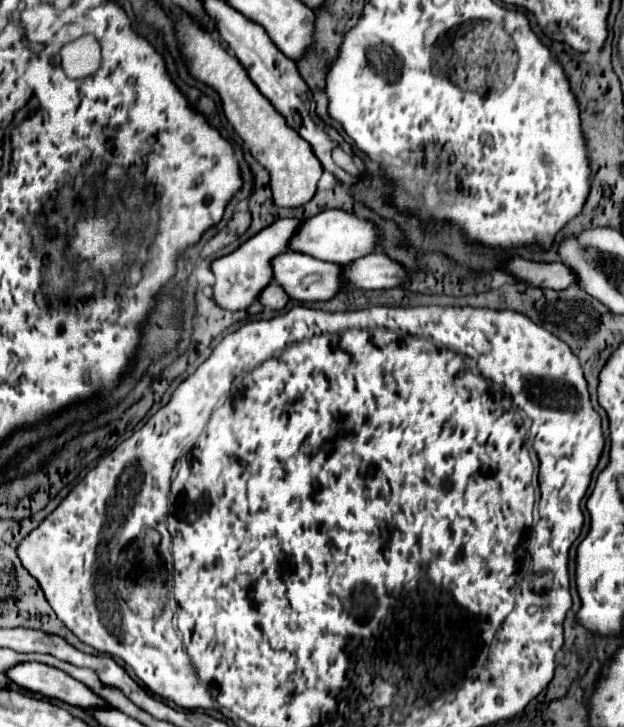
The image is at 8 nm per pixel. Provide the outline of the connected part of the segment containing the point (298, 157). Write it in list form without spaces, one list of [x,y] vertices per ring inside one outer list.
[[[178,17],[176,31],[190,73],[218,91],[228,121],[244,139],[254,159],[270,171],[274,203],[278,207],[302,207],[304,203],[308,203],[314,197],[316,185],[322,175],[322,165],[318,163],[318,157],[312,153],[312,147],[292,127],[286,125],[284,117],[258,91],[258,87],[254,87],[246,69],[238,63],[238,59],[234,59],[234,55],[230,55],[222,47],[222,43],[214,35],[202,29],[196,21],[188,23],[182,17]]]

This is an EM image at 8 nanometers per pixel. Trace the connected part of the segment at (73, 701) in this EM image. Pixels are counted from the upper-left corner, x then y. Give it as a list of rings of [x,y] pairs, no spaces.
[[[22,663],[22,665],[12,667],[6,675],[16,685],[32,693],[40,693],[42,697],[48,697],[48,699],[58,699],[62,703],[80,707],[84,711],[90,711],[92,707],[102,707],[102,705],[112,707],[100,695],[90,691],[84,683],[76,681],[74,677],[50,665]]]

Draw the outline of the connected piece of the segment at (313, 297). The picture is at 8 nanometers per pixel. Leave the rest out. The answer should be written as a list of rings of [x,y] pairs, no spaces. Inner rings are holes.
[[[286,251],[284,255],[278,255],[274,259],[272,267],[274,267],[274,281],[278,281],[286,289],[286,293],[298,301],[330,301],[332,297],[336,297],[340,291],[346,289],[346,283],[342,281],[342,265],[326,263],[314,259],[312,255]]]

